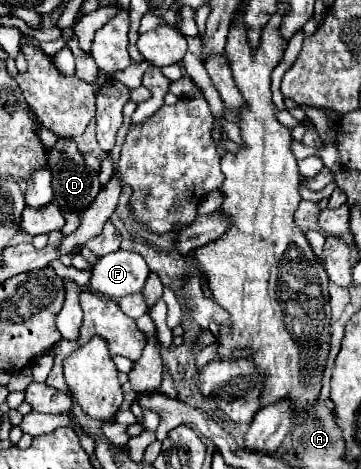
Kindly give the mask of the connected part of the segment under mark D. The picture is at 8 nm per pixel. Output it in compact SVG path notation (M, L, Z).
M58 140L48 156L52 168L54 202L68 212L84 212L100 192L98 172L92 172L80 156L76 142Z

